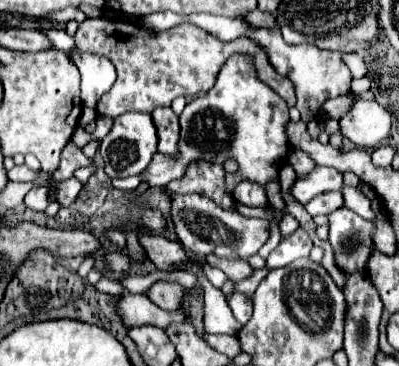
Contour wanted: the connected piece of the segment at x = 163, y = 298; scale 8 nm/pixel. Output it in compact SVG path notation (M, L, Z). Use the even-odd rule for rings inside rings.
M159 280L145 294L159 308L163 308L163 310L177 310L177 308L181 308L181 302L183 302L187 290L181 284L177 284L177 282Z

